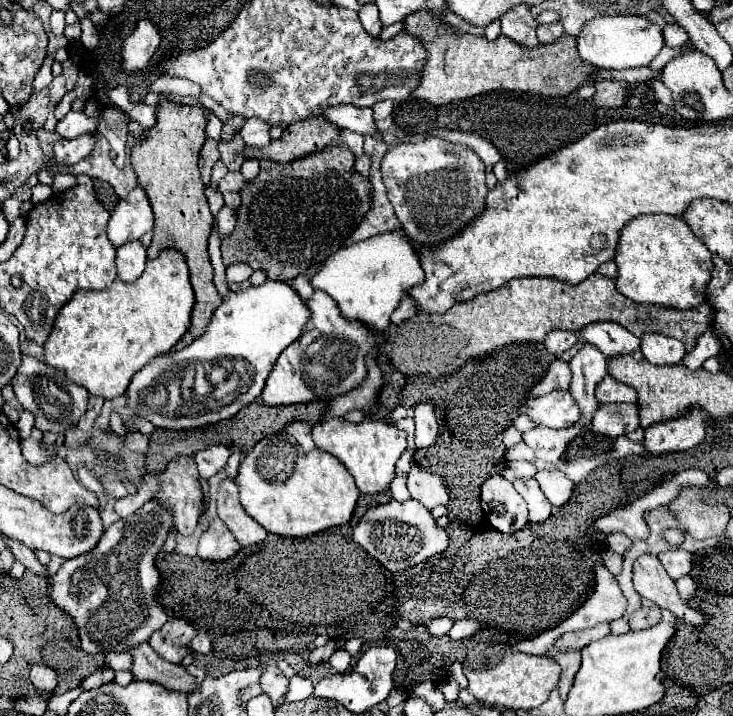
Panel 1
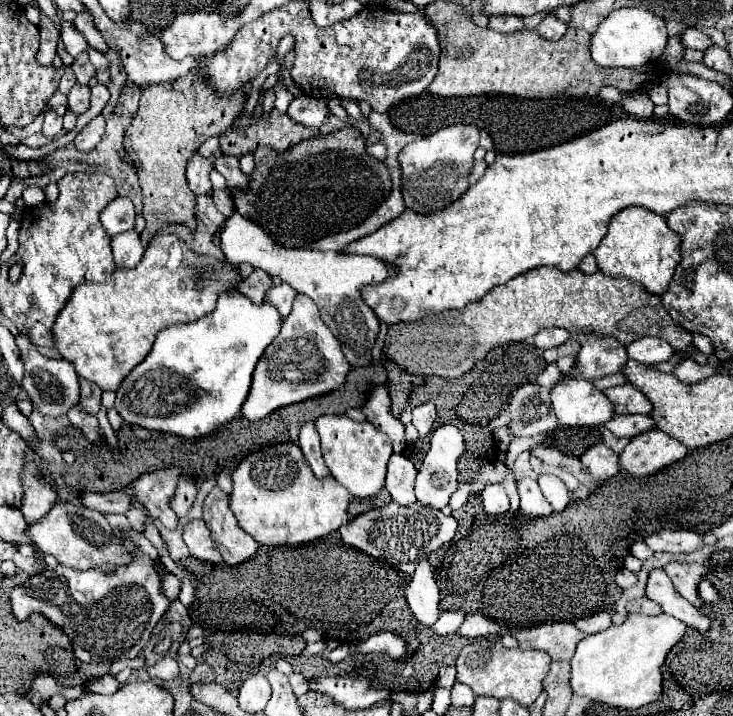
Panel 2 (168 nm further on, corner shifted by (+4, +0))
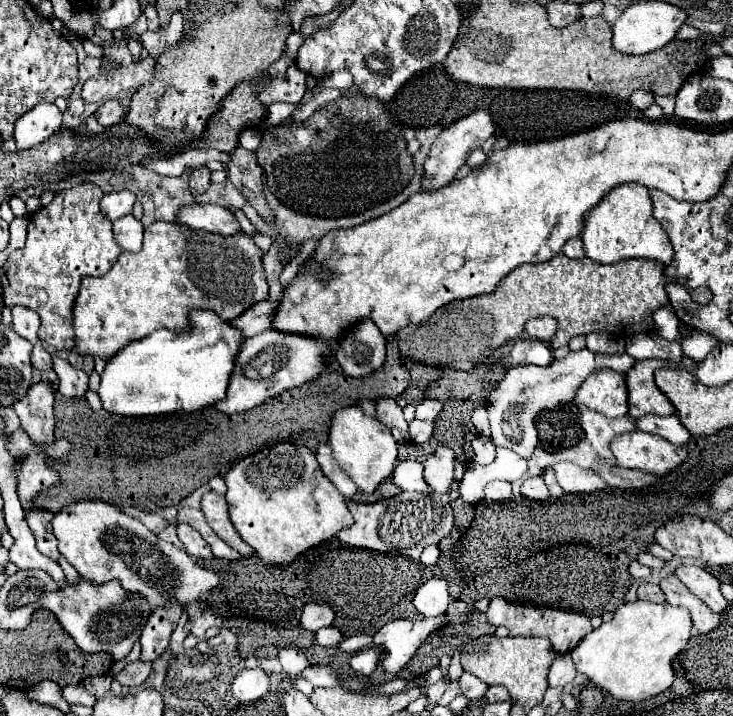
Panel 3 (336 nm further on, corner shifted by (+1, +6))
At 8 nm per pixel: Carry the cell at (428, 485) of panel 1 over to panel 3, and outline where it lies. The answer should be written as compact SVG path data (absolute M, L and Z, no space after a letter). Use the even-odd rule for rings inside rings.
M437 447L435 453L425 461L425 481L437 493L447 493L453 483L453 461L455 453L449 447Z

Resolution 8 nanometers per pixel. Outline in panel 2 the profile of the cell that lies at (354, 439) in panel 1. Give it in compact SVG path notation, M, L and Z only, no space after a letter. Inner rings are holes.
M322 415L314 425L320 435L322 457L338 483L342 483L356 497L372 497L384 489L386 465L392 455L392 443L386 433L380 433L368 421L358 423L346 415Z

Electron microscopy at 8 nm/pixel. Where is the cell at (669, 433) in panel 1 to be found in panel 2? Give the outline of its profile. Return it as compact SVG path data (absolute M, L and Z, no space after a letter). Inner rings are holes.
M650 429L630 439L628 447L620 455L620 465L630 475L646 477L684 459L686 451L688 449L678 439L660 429Z

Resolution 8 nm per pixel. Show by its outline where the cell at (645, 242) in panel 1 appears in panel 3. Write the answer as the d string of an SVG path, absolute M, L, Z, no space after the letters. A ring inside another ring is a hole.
M625 183L613 187L601 201L585 215L585 229L581 229L585 255L595 263L617 263L629 257L655 259L663 265L673 261L673 247L661 223L653 217L653 203L643 185Z

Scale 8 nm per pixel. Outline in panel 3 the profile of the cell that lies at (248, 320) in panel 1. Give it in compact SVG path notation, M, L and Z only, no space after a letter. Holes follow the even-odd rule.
M199 309L193 311L189 319L193 325L191 333L175 335L173 331L159 329L125 345L107 361L99 385L99 397L105 411L129 417L175 411L191 413L225 397L233 359L245 339L213 311Z

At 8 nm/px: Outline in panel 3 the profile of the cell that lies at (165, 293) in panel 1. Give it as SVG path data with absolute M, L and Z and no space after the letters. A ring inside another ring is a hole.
M157 221L145 227L141 251L121 251L117 263L109 269L109 273L101 277L85 277L81 281L81 289L73 307L73 329L77 335L75 349L81 355L109 359L129 341L141 339L167 325L175 325L175 333L189 331L189 313L193 309L215 309L215 313L223 321L231 321L257 301L265 301L267 295L269 285L265 281L263 251L255 245L253 237L249 237L243 231L235 233L233 237L221 237L217 233Z

